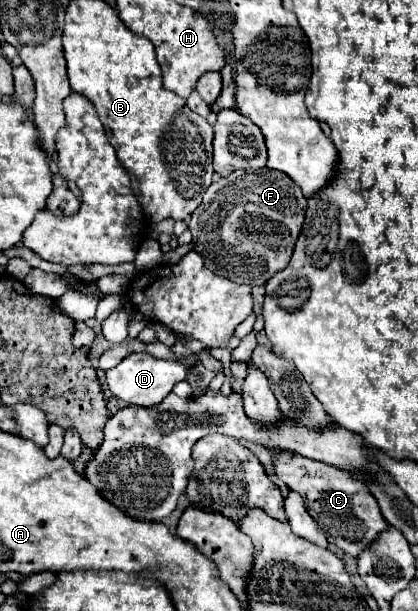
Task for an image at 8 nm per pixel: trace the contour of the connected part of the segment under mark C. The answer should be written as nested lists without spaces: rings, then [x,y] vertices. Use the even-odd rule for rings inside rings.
[[[279,454],[275,456],[275,472],[289,486],[289,490],[295,490],[303,496],[309,514],[325,532],[327,540],[349,556],[359,556],[373,540],[377,540],[381,532],[385,532],[385,528],[389,528],[379,512],[377,500],[369,494],[367,486],[345,470],[297,454]]]

